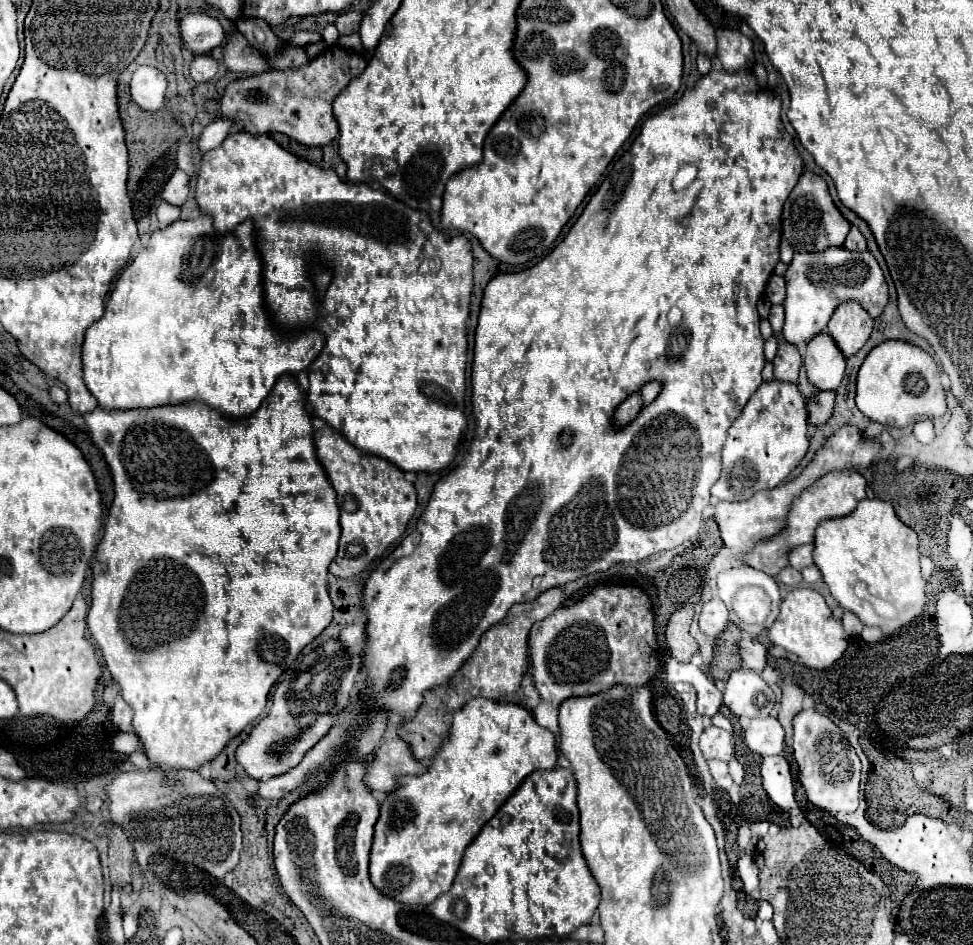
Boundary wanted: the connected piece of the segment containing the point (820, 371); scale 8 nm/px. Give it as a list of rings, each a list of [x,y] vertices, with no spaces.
[[[817,333],[809,339],[803,357],[805,373],[817,389],[835,391],[845,375],[845,357],[837,351],[837,343],[829,339],[829,333]]]

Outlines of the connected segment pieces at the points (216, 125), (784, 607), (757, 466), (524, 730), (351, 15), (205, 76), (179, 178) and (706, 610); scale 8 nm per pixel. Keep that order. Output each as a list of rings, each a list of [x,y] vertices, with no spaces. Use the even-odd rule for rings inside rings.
[[[215,119],[213,123],[209,123],[209,125],[201,131],[201,137],[199,137],[199,141],[197,141],[199,153],[207,153],[207,151],[219,147],[221,141],[227,137],[229,127],[231,127],[231,121],[227,121],[227,119]]]
[[[797,587],[789,591],[789,595],[781,603],[781,633],[779,633],[779,617],[769,629],[769,639],[773,645],[779,645],[795,655],[811,667],[811,669],[829,669],[847,649],[847,637],[841,621],[835,621],[831,609],[825,599],[815,589]]]
[[[777,379],[763,381],[761,387],[753,393],[743,413],[729,427],[729,435],[725,441],[725,475],[733,471],[733,467],[749,467],[749,475],[757,479],[753,487],[777,487],[787,475],[801,463],[809,449],[809,423],[807,423],[805,399],[797,387],[797,383],[781,383]]]
[[[471,699],[453,715],[449,741],[439,749],[429,771],[419,777],[401,777],[395,791],[381,803],[381,815],[375,823],[369,875],[373,887],[397,903],[427,907],[453,885],[467,845],[479,835],[479,829],[497,813],[507,797],[535,769],[553,769],[557,759],[555,735],[537,725],[529,711],[515,703],[489,699]]]
[[[347,11],[337,17],[337,29],[345,29],[349,33],[357,33],[357,27],[361,23],[361,13],[359,11]]]
[[[195,55],[191,61],[191,77],[195,83],[207,83],[217,73],[217,61],[211,55]]]
[[[175,169],[169,181],[165,183],[161,197],[171,205],[183,205],[187,195],[189,195],[189,175],[181,169]]]
[[[719,599],[707,601],[703,605],[701,615],[699,615],[699,629],[701,629],[701,633],[707,639],[715,641],[729,625],[729,617],[727,615],[729,615],[729,611],[727,611],[727,607]]]

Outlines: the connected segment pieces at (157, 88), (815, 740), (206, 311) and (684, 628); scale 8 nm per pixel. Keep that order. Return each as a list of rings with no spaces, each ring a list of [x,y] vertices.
[[[141,65],[131,79],[131,97],[145,111],[159,111],[165,101],[165,73],[153,65]]]
[[[803,709],[793,719],[793,754],[799,768],[799,779],[813,805],[825,807],[831,815],[843,821],[845,815],[859,807],[861,762],[851,743],[833,743],[847,739],[841,729],[815,709]]]
[[[197,217],[197,219],[193,219],[193,221],[175,221],[175,223],[171,223],[169,227],[165,227],[165,229],[161,229],[161,231],[155,231],[153,235],[151,235],[151,241],[149,241],[149,245],[133,259],[133,263],[121,273],[121,277],[117,279],[117,283],[115,283],[115,289],[111,291],[111,297],[109,297],[109,301],[107,301],[107,307],[105,307],[105,313],[103,313],[103,317],[99,319],[99,321],[95,321],[89,329],[87,329],[87,333],[85,333],[85,343],[83,343],[83,381],[85,381],[85,385],[87,385],[87,389],[93,393],[93,397],[97,399],[97,405],[101,407],[101,409],[115,409],[115,411],[127,411],[127,409],[153,409],[153,407],[165,407],[165,405],[181,405],[181,403],[191,403],[191,401],[197,401],[197,403],[205,403],[207,407],[211,407],[211,409],[215,409],[215,411],[219,411],[219,413],[223,413],[223,415],[227,415],[227,417],[233,417],[233,419],[239,419],[239,417],[247,417],[249,413],[253,413],[259,405],[261,405],[261,401],[267,397],[267,393],[273,389],[273,385],[277,383],[277,379],[279,377],[283,377],[283,375],[297,375],[299,371],[303,371],[303,369],[307,369],[309,367],[309,363],[321,353],[321,349],[323,349],[323,343],[325,343],[325,337],[319,333],[319,331],[291,331],[291,335],[287,335],[287,333],[279,333],[279,331],[275,331],[273,329],[273,325],[271,325],[271,321],[269,321],[269,317],[267,317],[267,313],[265,313],[265,307],[263,307],[263,287],[261,287],[261,259],[259,259],[259,255],[257,255],[257,245],[255,245],[255,239],[253,239],[253,223],[251,221],[245,221],[245,223],[241,223],[235,231],[239,231],[239,239],[237,239],[237,235],[235,233],[227,233],[227,235],[219,235],[215,229],[213,229],[213,223],[211,223],[211,219],[209,217]]]
[[[681,607],[671,615],[671,619],[667,623],[667,631],[665,631],[667,649],[681,663],[687,663],[693,657],[693,653],[697,651],[697,643],[689,635],[691,619],[693,619],[693,609]]]

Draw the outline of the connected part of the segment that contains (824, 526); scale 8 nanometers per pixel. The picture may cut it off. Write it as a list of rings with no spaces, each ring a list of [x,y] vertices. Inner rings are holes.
[[[863,499],[849,515],[821,521],[813,561],[833,599],[901,599],[903,607],[925,603],[917,533],[899,521],[889,501]]]

